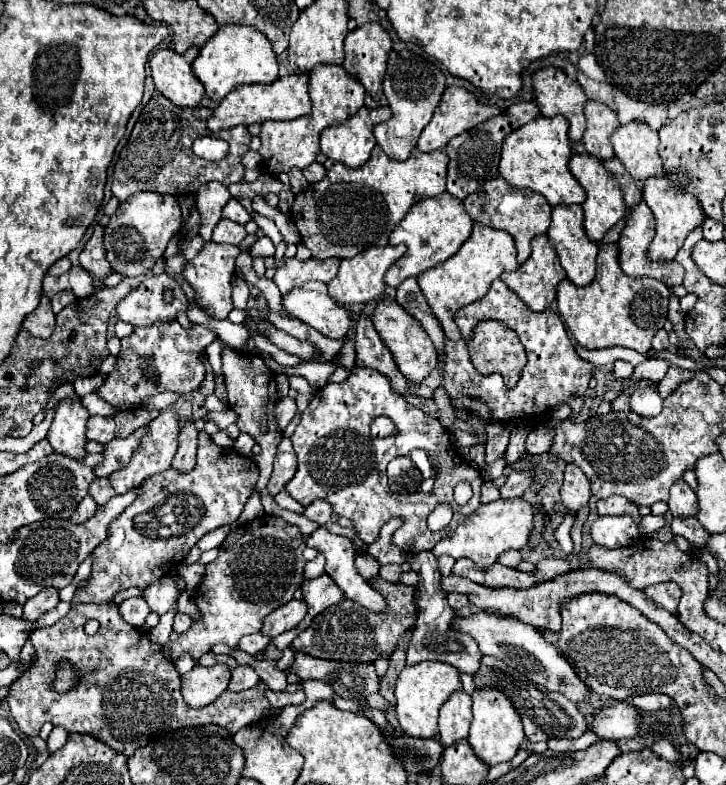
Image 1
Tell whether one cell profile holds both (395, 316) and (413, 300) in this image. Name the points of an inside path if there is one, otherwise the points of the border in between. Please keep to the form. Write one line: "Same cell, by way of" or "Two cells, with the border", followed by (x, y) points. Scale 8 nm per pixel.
Two cells, with the border (395, 300), (414, 319), (417, 319), (426, 330), (437, 351), (437, 369)

